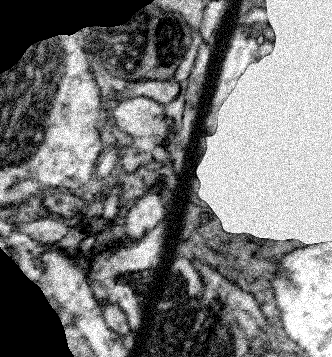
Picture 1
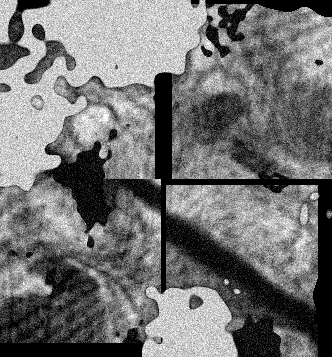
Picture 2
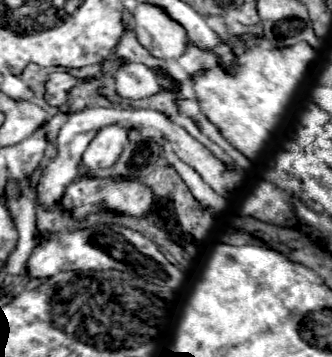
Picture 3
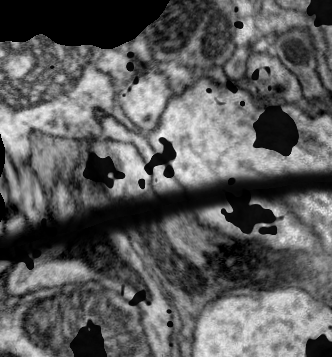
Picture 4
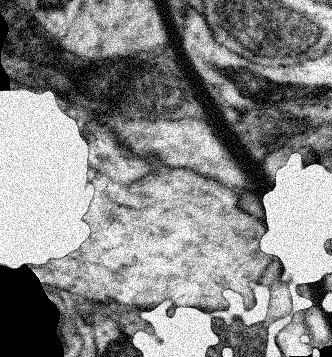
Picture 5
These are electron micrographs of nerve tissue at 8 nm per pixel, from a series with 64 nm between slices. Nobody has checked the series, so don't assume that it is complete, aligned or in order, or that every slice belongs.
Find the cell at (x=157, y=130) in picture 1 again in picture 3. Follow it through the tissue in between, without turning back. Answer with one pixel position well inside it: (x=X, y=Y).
(x=159, y=33)

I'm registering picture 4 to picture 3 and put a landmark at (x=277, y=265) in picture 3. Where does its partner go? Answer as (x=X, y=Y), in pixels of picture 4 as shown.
(x=302, y=305)

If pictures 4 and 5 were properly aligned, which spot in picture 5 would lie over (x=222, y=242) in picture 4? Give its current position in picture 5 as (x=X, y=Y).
(x=167, y=109)

